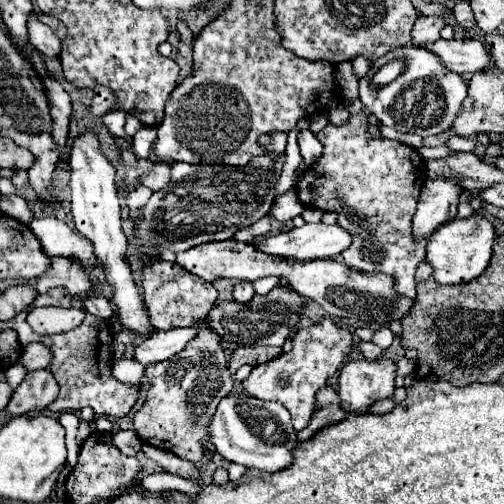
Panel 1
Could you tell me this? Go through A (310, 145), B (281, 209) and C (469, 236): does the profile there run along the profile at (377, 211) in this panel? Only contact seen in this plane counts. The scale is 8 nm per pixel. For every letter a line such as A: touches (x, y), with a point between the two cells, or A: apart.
A: touches (321, 151)
B: touches (299, 197)
C: touches (426, 250)

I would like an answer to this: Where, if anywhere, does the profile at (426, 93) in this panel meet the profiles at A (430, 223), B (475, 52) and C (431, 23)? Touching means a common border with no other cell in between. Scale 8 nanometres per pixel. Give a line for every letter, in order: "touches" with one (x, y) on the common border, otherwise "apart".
A: apart
B: touches (441, 61)
C: touches (417, 44)

